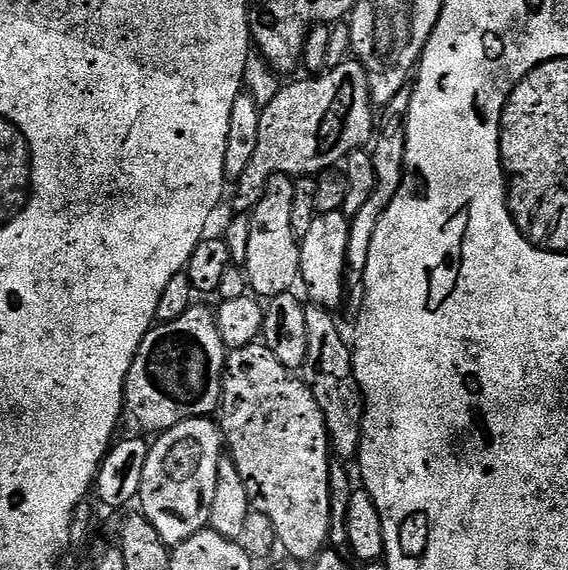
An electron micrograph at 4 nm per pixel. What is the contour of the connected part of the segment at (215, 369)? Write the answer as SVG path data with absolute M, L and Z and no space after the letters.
M192 306L173 322L156 323L145 334L133 366L129 366L123 391L126 415L154 434L167 432L183 420L210 417L223 398L223 367L228 355L210 307Z

